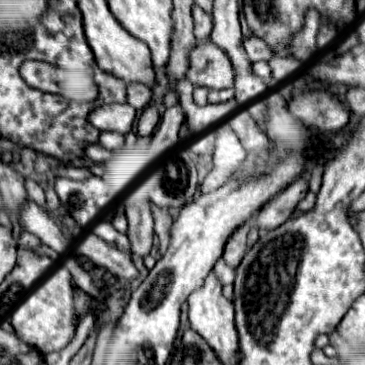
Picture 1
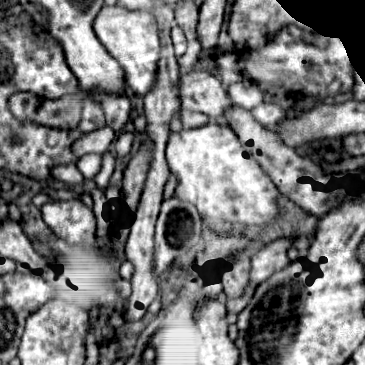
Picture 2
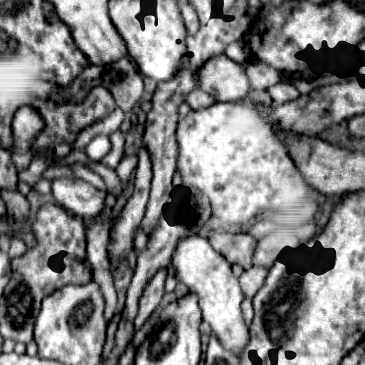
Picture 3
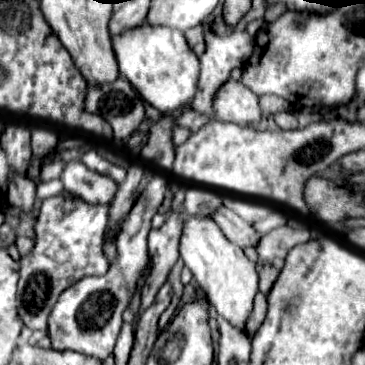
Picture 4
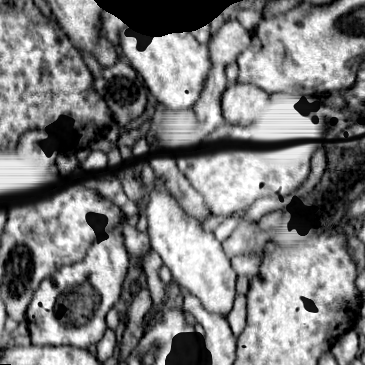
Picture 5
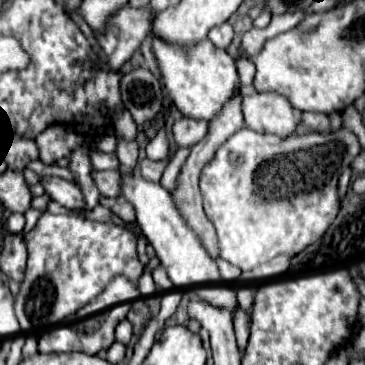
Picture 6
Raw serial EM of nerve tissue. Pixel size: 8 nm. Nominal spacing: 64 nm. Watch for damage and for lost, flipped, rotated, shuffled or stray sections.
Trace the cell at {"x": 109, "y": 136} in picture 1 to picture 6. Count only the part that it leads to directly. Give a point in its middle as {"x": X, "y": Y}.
{"x": 100, "y": 161}

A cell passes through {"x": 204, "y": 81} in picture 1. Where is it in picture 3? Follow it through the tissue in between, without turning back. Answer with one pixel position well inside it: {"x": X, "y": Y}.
{"x": 227, "y": 81}

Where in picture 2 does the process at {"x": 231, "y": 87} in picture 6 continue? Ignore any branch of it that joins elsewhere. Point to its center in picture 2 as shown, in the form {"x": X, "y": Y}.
{"x": 132, "y": 37}

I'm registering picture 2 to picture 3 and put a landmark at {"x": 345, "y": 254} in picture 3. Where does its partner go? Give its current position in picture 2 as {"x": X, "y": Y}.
{"x": 331, "y": 276}

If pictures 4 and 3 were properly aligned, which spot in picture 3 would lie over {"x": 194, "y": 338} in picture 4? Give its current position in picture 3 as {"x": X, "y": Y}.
{"x": 181, "y": 340}

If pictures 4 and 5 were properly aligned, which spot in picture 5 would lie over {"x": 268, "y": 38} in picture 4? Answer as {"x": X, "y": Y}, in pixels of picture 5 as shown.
{"x": 268, "y": 35}

